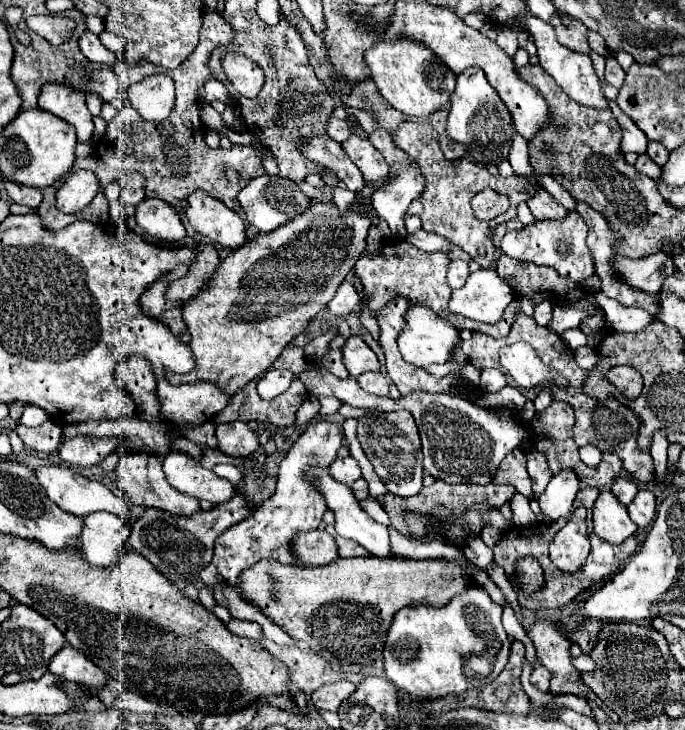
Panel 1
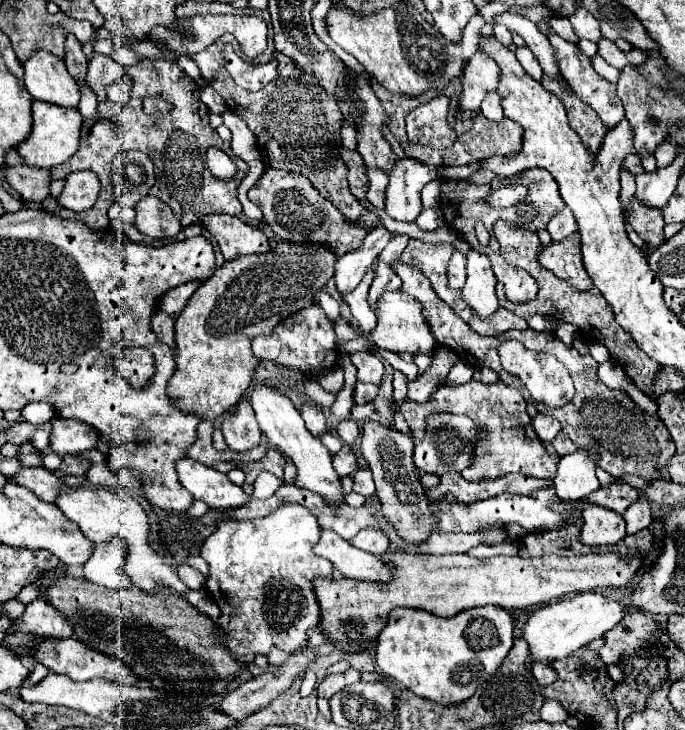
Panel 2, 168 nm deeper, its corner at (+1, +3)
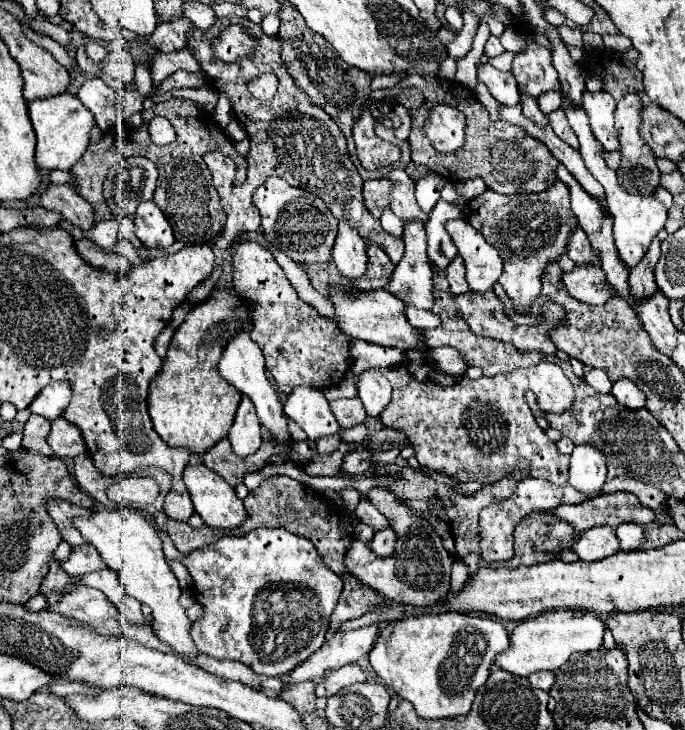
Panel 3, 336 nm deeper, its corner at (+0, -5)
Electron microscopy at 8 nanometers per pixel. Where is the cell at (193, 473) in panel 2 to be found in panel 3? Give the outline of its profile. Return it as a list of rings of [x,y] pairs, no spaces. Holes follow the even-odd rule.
[[[204,464],[188,466],[184,470],[184,482],[194,510],[202,516],[204,524],[216,528],[236,528],[244,522],[246,510],[242,500],[216,472],[208,470]]]

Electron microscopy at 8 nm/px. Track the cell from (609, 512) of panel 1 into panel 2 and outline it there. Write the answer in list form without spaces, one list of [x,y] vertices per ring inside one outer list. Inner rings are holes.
[[[587,504],[583,510],[583,524],[579,542],[585,546],[613,546],[625,538],[625,522],[621,514],[605,510],[597,504]]]

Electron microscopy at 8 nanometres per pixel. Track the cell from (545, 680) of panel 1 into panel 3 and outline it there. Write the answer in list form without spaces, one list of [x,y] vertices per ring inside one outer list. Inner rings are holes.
[[[548,670],[536,672],[536,674],[530,674],[530,676],[528,676],[528,680],[530,680],[532,686],[536,686],[536,688],[540,688],[540,690],[546,690],[546,692],[552,688],[554,678],[556,678],[554,672],[548,672]]]

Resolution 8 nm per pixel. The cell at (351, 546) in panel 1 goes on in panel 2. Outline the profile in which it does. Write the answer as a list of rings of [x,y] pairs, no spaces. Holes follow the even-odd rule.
[[[363,528],[353,540],[353,546],[373,552],[373,554],[383,554],[389,548],[389,538],[387,534],[383,534],[381,530],[373,530],[373,528]]]

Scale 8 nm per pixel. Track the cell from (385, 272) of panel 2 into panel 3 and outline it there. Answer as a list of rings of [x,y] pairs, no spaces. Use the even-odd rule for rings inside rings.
[[[368,246],[368,274],[364,278],[390,278],[392,276],[392,262],[378,246]]]

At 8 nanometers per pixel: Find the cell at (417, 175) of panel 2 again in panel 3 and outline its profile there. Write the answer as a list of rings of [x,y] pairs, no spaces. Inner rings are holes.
[[[422,220],[404,224],[406,252],[392,272],[388,290],[406,304],[432,308],[432,266],[426,256],[426,232]]]

